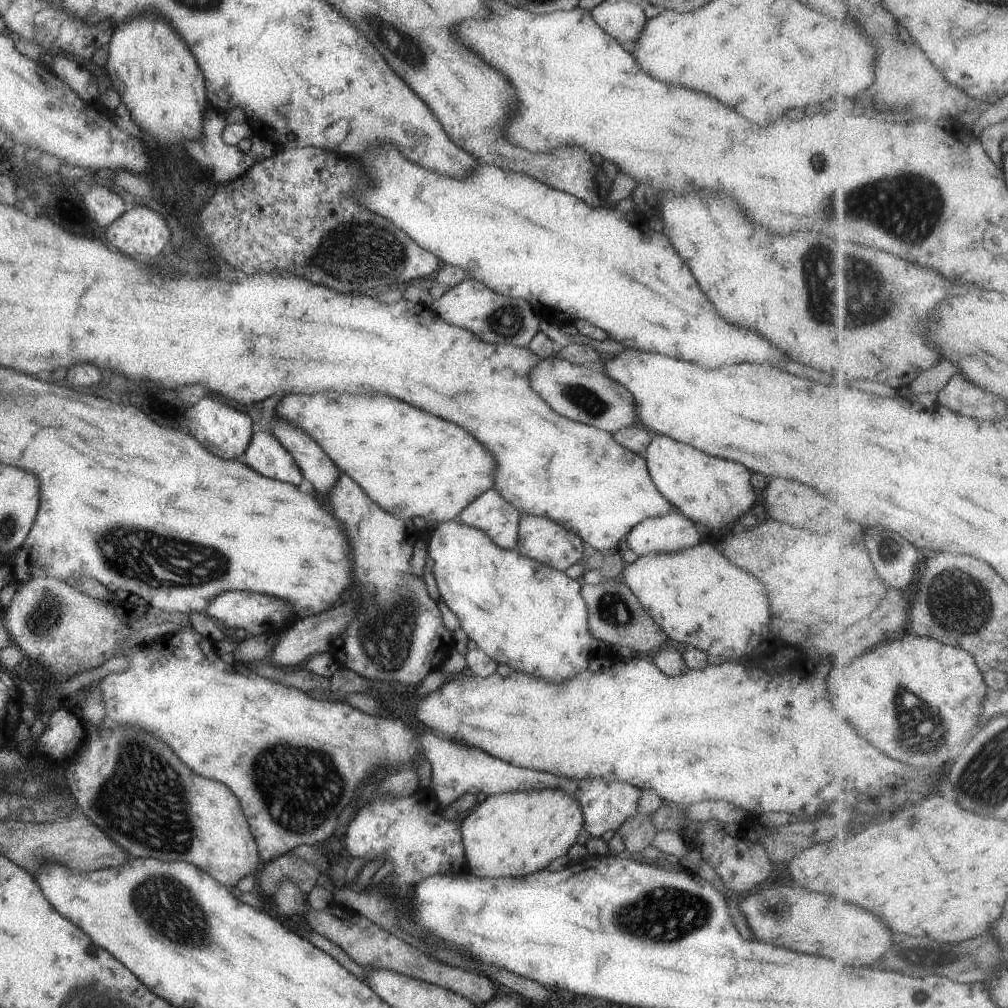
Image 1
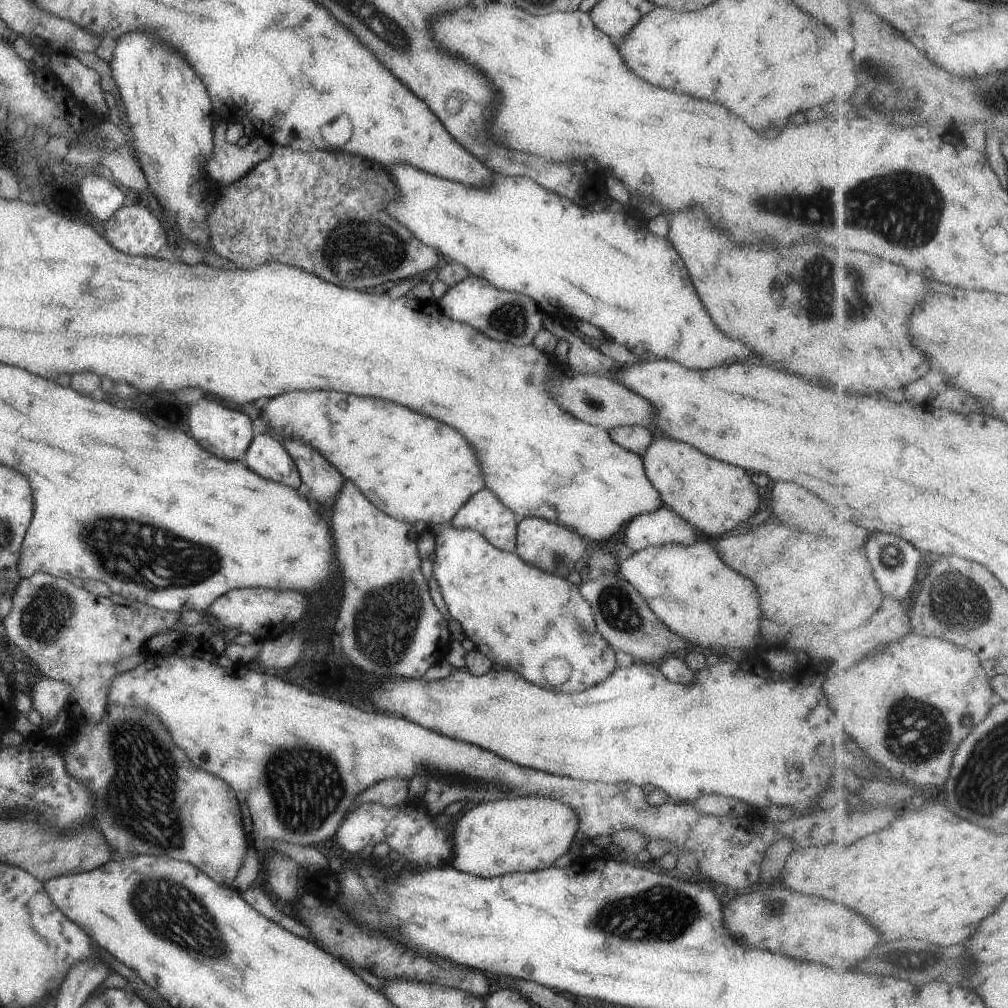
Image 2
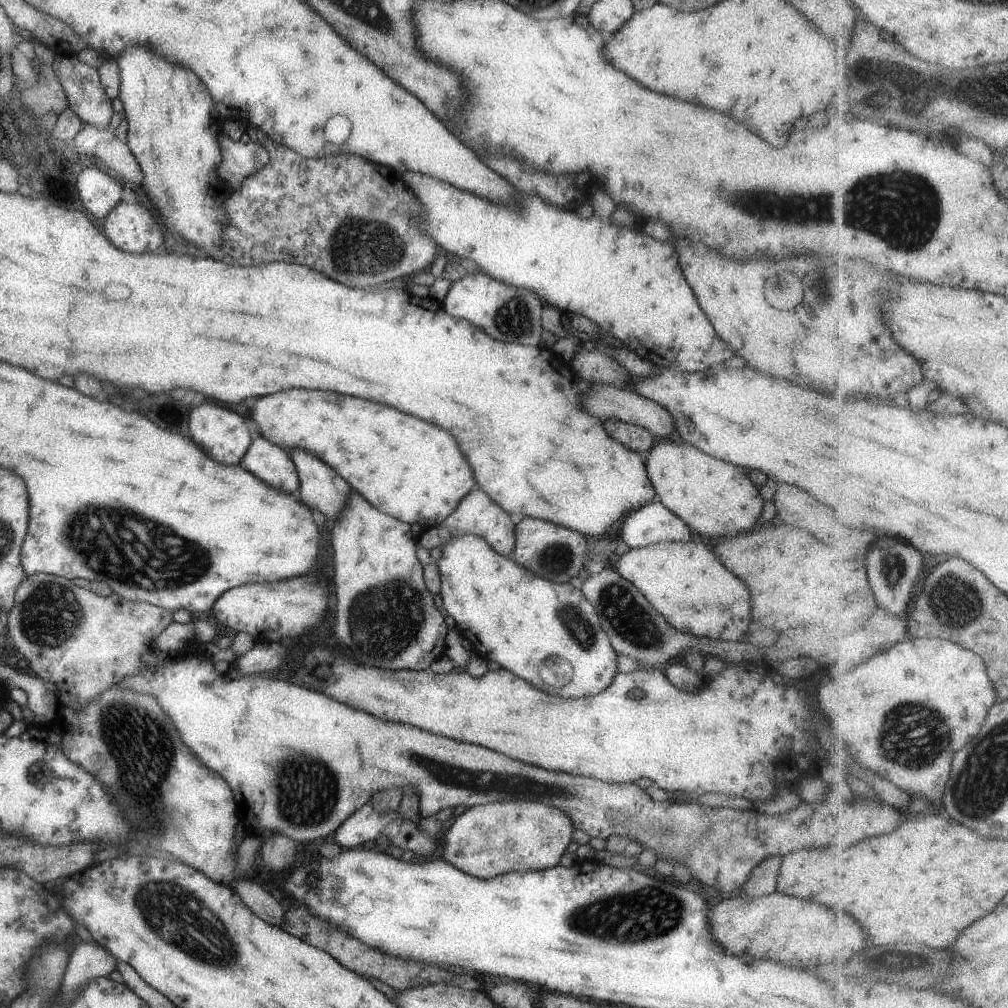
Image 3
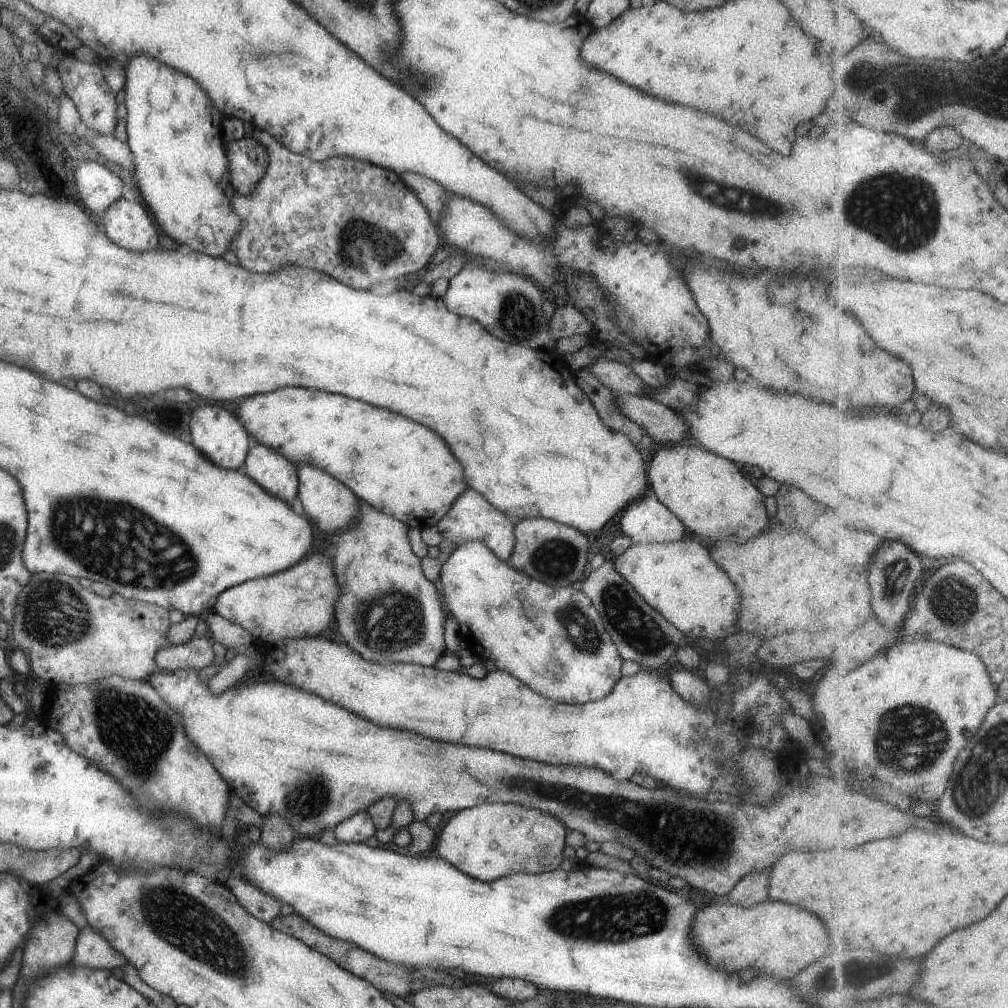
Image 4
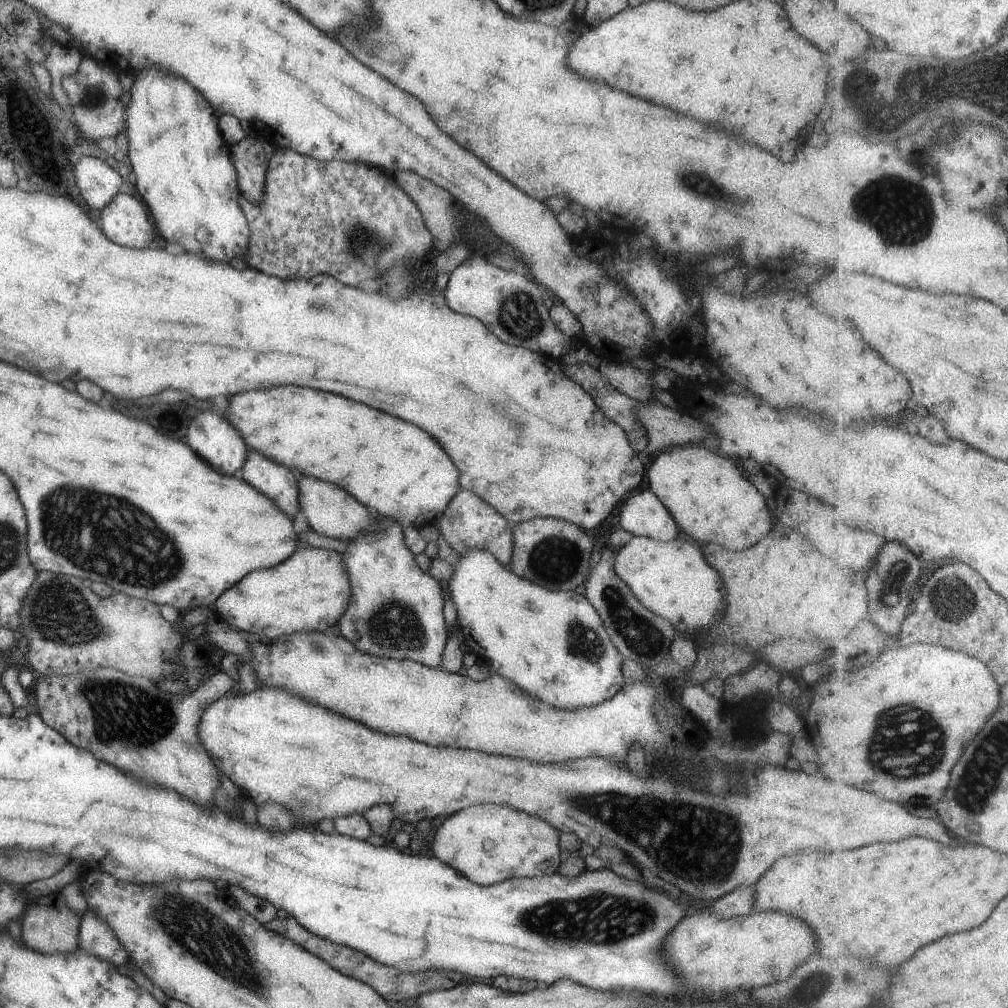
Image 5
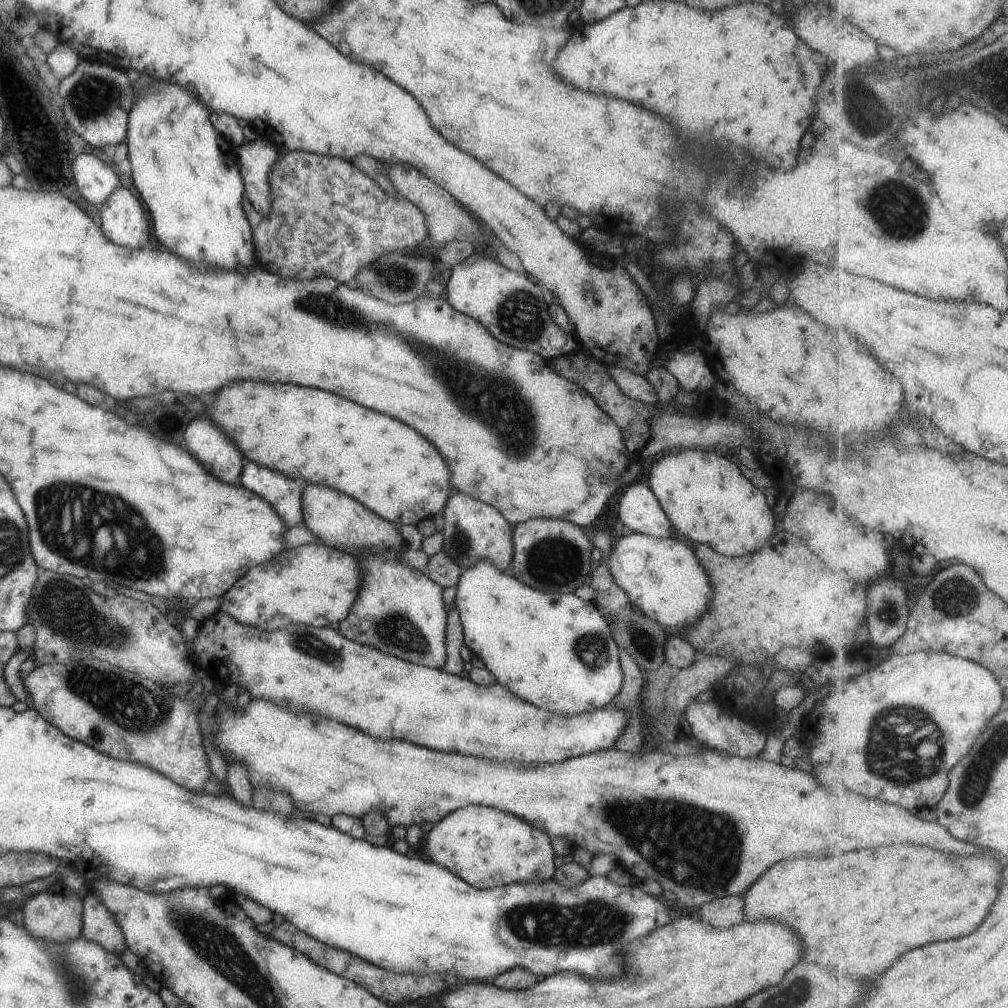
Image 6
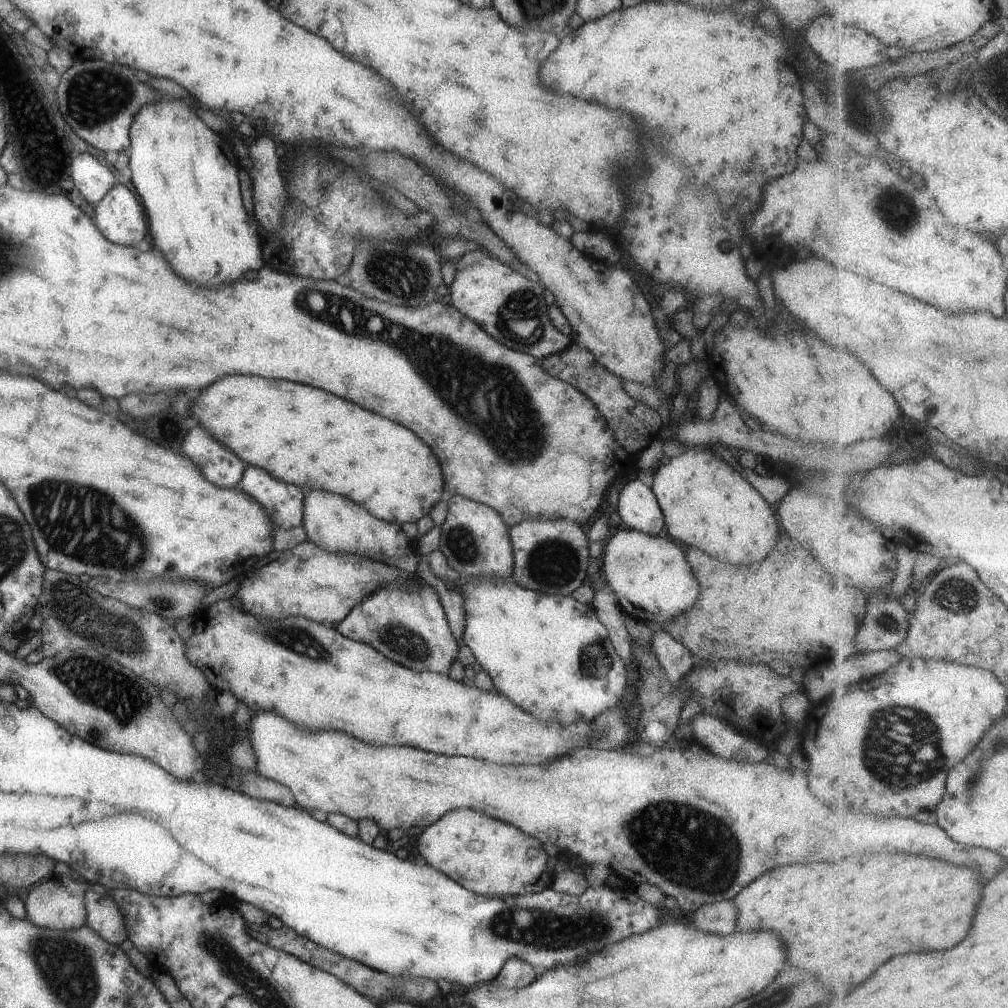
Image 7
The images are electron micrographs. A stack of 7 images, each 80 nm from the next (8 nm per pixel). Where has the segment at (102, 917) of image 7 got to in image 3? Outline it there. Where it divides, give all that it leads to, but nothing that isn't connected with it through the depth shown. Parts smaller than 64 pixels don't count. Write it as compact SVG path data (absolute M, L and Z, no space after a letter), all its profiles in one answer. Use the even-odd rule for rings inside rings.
M79 939L71 951L67 970L61 980L62 1005L73 1000L77 990L87 982L87 978L93 976L105 976L115 968L113 956L109 956L99 944Z

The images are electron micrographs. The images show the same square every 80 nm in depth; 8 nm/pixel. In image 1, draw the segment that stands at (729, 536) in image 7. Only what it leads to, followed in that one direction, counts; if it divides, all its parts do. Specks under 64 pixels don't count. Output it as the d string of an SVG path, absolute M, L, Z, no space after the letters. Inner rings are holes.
M657 434L652 435L644 459L655 488L669 501L670 506L690 521L715 532L735 527L736 520L747 513L755 502L749 472L741 464L711 458L688 444Z

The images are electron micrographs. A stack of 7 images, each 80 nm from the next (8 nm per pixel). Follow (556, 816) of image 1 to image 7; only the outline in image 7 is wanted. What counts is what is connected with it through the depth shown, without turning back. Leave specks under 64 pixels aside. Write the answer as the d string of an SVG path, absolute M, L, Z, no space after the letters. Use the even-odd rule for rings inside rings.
M461 808L443 814L419 834L417 850L429 866L475 894L511 897L540 891L552 881L552 870L545 864L548 856L537 840L473 810Z

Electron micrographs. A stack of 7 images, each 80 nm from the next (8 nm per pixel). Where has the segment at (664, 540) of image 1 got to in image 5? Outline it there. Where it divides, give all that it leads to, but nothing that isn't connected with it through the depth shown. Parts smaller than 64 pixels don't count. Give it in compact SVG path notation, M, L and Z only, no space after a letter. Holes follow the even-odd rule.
M648 489L631 492L619 508L619 526L632 536L670 541L677 534L678 526L661 501Z

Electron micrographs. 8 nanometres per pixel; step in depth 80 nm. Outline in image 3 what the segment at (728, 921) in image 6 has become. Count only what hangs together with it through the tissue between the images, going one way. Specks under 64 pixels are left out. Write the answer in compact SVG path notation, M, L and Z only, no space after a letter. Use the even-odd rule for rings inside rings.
M779 855L768 856L753 867L748 879L742 884L742 892L739 896L757 898L775 892L781 858Z

